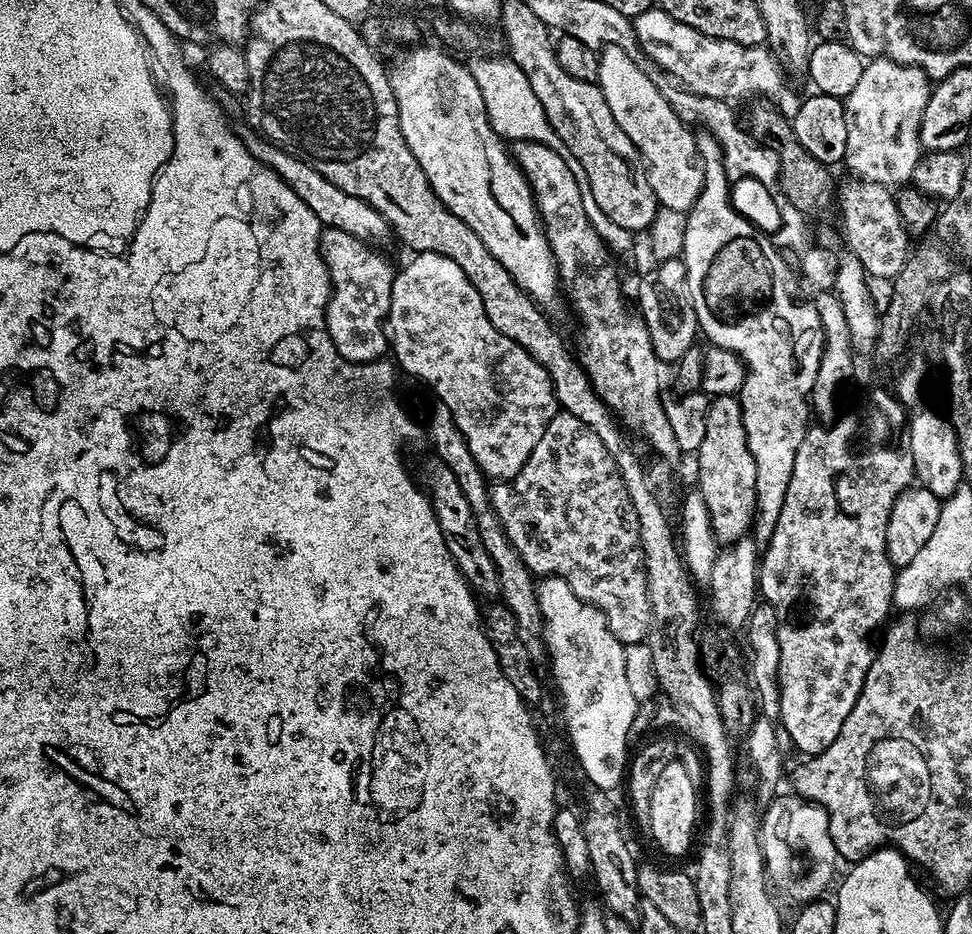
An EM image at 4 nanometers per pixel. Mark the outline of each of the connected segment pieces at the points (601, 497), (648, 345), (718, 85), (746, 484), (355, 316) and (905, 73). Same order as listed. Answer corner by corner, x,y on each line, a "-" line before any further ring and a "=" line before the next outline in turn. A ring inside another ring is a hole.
557,411
556,416
550,422
550,426
546,426
546,434
542,434
542,442
538,442
538,446
534,446
530,458
526,458
526,466
522,466
522,470
513,480
493,483
490,491
492,493
492,509
496,511
496,517
502,522
514,550
518,550
522,562
526,562
526,566
533,574
540,578
546,576
562,577
570,586
570,590
574,590
574,594
578,594
578,598
582,598
582,602
593,604
603,614
610,626
611,633
625,646
643,643
647,639
653,625
650,594
647,593
647,570
644,568
642,541
639,538
638,517
634,512
633,503
630,502
630,495
627,494
626,486
623,485
618,466
615,465
612,448
603,445
603,441
598,438
597,434
594,434
590,425
584,425
578,418
572,417
566,411
=
517,139
510,151
532,187
536,209
544,221
544,233
556,259
563,295
572,299
572,308
580,319
582,365
593,391
624,428
637,432
660,455
657,457
661,461
672,462
681,451
678,442
674,442
674,430
670,430
666,418
665,401
660,400
662,364
654,354
648,327
639,315
632,313
631,316
624,305
624,292
620,289
616,268
608,257
609,245
599,236
590,208
582,206
585,189
573,165
557,149
533,140
=
658,6
635,17
633,28
649,61
699,96
727,101
746,97
776,98
784,86
786,78
783,69
765,45
748,47
728,39
704,35
692,26
678,22
=
735,395
715,397
708,405
706,434
702,446
694,453
696,480
710,514
710,526
717,545
731,546
745,539
756,518
756,475
754,454
746,442
742,426
742,406
=
327,228
321,231
318,250
323,254
327,272
330,274
332,292
329,300
325,301
324,317
326,318
327,333
334,342
338,354
352,364
368,364
381,359
388,350
386,323
390,308
390,296
393,292
395,269
379,253
373,245
364,240
354,238
352,234
=
872,58
860,69
858,86
843,97
846,110
846,154
843,163
853,177
858,180
869,180
885,186
902,186
911,181
914,166
921,158
920,123
926,110
933,85
930,77
921,68
909,64
900,64
887,58

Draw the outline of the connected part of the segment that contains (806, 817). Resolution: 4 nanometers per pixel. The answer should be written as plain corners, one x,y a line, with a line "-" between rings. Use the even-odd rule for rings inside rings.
795,794
787,795
777,795
759,817
760,849
771,887
786,899
793,900
796,906
803,906
827,893
824,891
836,872
838,857
830,838
826,810
811,800
801,800

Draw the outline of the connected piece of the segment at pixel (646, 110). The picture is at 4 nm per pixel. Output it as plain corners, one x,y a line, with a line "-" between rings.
611,44
600,52
598,83
610,106
610,114
614,114
614,122
622,126
626,138
634,142
644,159
657,205
688,213
704,181
704,163
696,149
693,129
678,118
670,102
662,98
658,86
654,86
652,79
644,73
643,67
618,46

